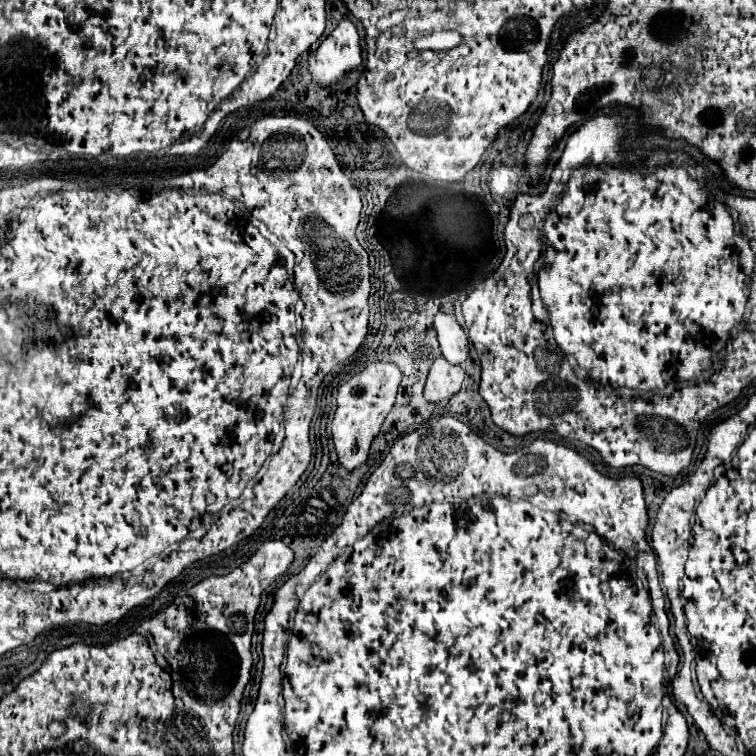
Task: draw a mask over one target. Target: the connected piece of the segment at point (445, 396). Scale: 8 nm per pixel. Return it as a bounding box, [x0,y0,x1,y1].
[424,354,464,404]

